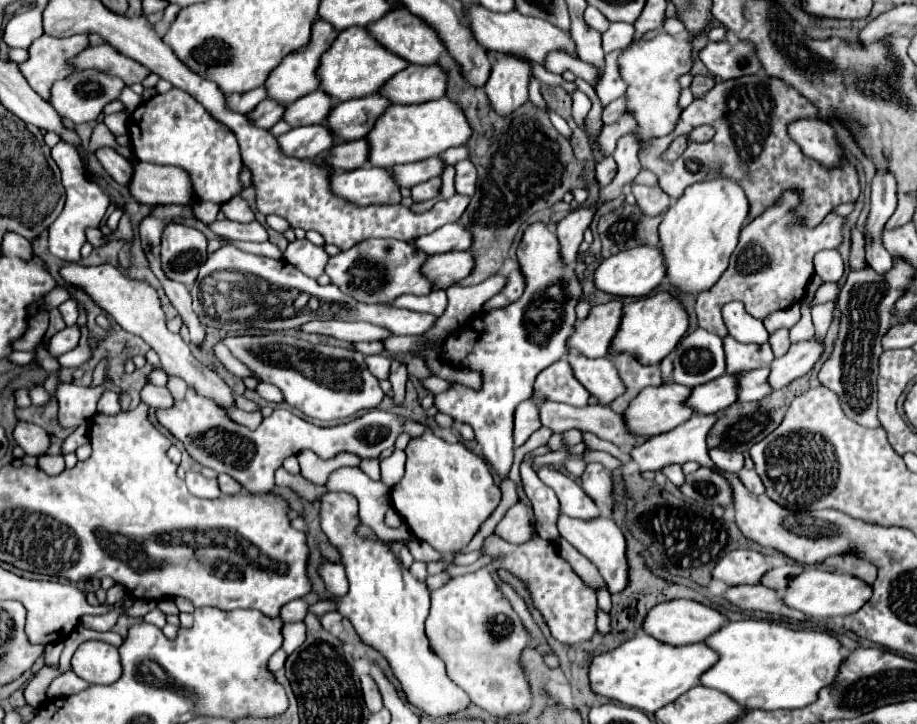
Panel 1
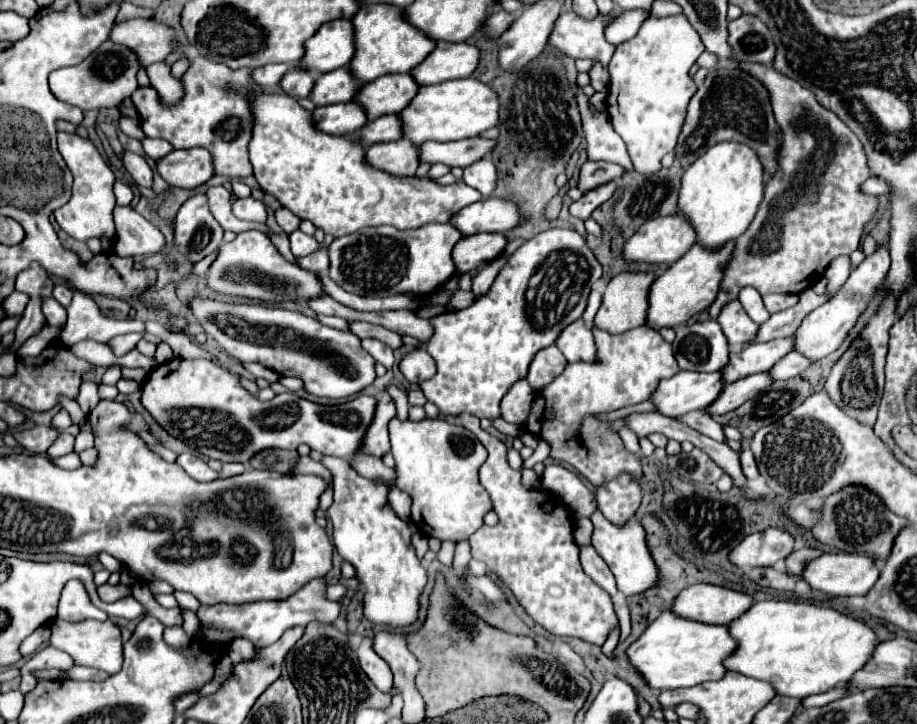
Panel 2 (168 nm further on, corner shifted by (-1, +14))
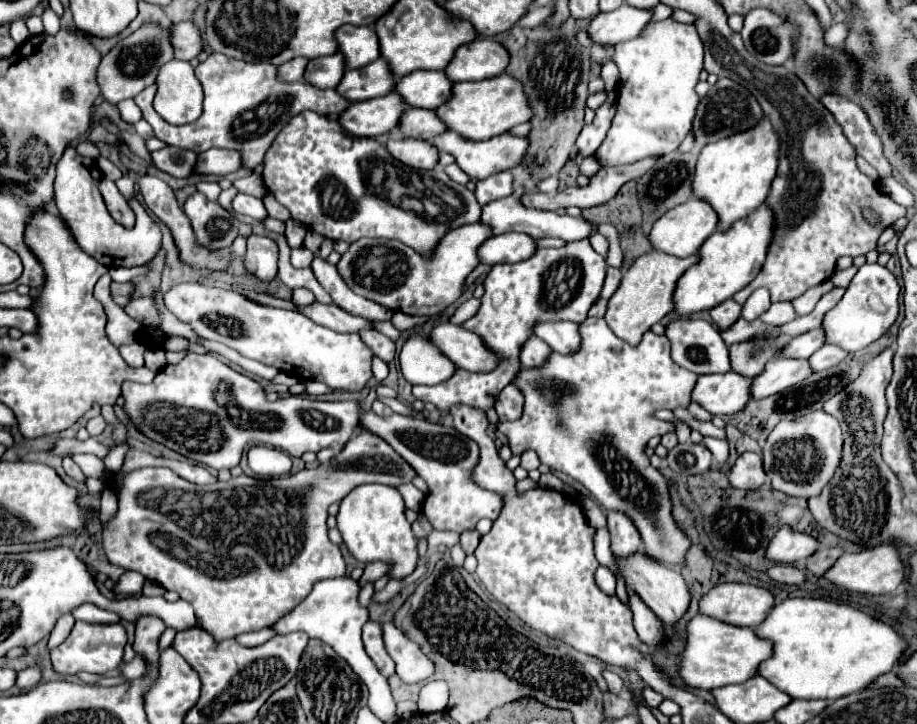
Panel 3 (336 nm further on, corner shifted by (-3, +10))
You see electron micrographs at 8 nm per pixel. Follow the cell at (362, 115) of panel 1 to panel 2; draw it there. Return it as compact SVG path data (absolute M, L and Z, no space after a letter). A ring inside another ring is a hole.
M387 74L361 84L353 100L363 106L367 120L371 122L383 114L401 112L411 102L417 88L419 86L409 74Z

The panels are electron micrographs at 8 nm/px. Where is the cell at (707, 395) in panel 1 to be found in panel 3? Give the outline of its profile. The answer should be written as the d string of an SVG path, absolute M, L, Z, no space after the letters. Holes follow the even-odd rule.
M811 330L811 332L797 336L797 338L791 338L785 344L781 356L785 356L785 358L809 358L823 344L825 344L825 330Z

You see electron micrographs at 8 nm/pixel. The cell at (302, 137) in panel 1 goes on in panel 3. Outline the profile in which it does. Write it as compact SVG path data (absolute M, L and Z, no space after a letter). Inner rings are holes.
M391 92L381 98L353 102L341 114L339 122L351 136L375 138L397 128L401 116L405 114L405 108L407 104L401 98L401 94Z

